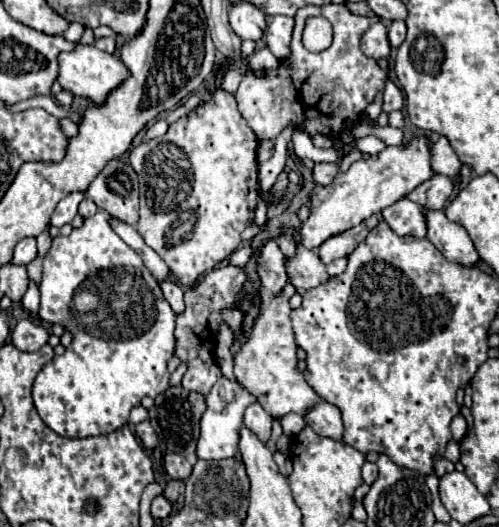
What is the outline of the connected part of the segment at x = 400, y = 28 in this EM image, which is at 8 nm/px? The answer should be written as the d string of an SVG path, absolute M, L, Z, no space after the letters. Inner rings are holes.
M392 21L388 27L388 39L390 39L390 45L394 49L400 47L400 43L406 39L406 23L404 21Z

